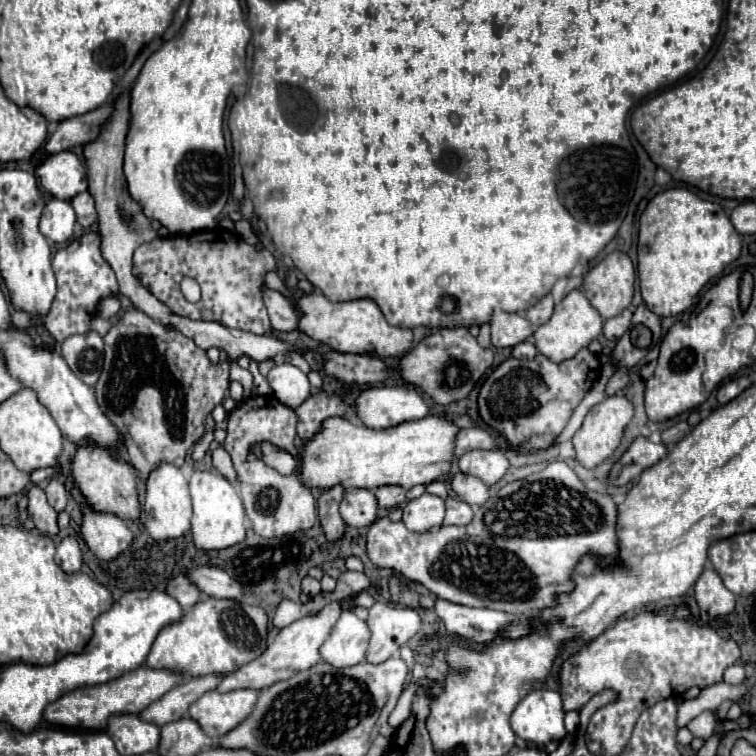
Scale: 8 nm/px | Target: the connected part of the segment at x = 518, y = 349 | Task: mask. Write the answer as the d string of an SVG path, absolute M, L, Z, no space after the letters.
M523 341L523 343L517 343L515 347L511 347L511 355L517 359L533 359L537 355L537 349L531 341Z

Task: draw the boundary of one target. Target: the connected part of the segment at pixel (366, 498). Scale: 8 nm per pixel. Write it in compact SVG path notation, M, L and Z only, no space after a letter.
M347 489L339 513L349 527L367 527L377 519L377 499L369 489Z

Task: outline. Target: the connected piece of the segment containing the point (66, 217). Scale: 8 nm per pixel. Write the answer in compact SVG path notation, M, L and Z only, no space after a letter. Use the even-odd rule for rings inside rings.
M51 199L43 209L39 229L47 239L55 243L65 243L71 239L75 223L77 223L77 217L71 203L61 199Z

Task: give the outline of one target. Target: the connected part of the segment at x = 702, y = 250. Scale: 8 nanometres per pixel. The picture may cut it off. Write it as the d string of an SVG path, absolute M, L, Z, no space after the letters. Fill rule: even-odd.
M675 187L657 193L639 219L637 275L645 305L659 317L671 317L691 307L697 293L741 255L741 237L717 203Z

